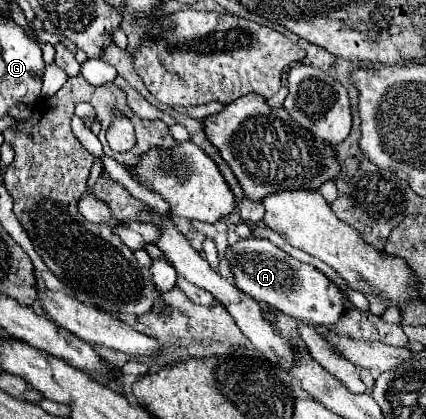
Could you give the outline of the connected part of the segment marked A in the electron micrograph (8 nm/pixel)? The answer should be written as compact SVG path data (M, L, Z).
M245 238L225 250L225 260L231 266L235 276L235 286L255 298L259 304L265 304L281 314L287 314L295 320L309 322L313 326L329 326L339 320L347 310L347 302L337 286L331 284L319 270L309 264L303 264L265 238Z

